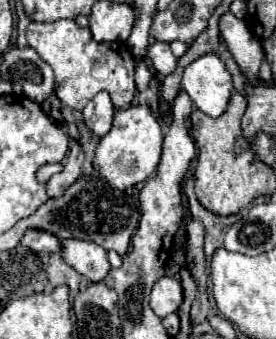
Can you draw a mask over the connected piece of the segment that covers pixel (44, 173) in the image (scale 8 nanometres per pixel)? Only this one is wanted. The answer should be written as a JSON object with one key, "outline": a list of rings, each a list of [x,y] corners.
{"outline":[[[44,164],[44,166],[40,166],[40,170],[36,172],[36,178],[38,178],[40,184],[44,184],[52,174],[56,174],[56,172],[60,172],[60,170],[62,170],[62,164]]]}

